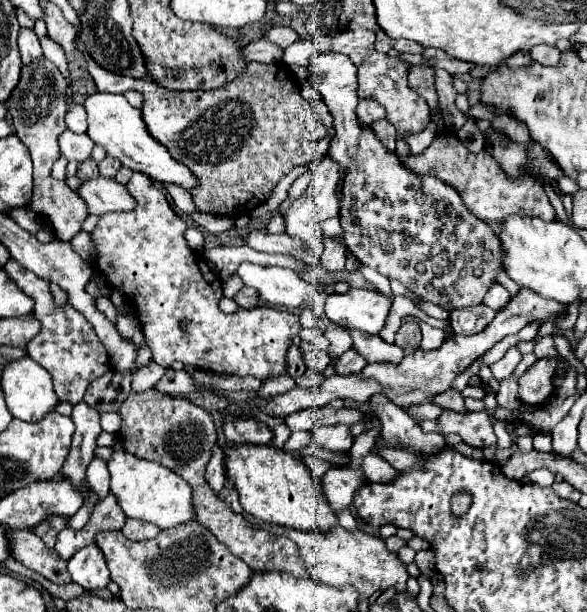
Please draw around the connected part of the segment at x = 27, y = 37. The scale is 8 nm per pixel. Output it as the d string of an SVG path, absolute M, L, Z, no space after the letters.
M20 28L18 48L20 48L20 54L22 54L22 62L24 62L26 66L30 66L32 62L36 62L36 60L42 56L42 48L40 48L40 42L38 42L34 30L24 30L24 28Z

